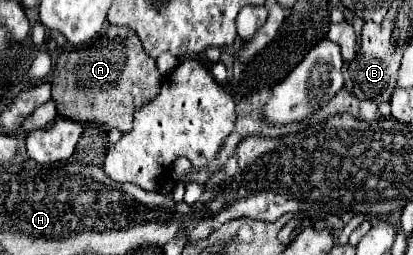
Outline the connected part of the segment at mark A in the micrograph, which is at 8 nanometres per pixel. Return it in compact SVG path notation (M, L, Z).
M110 25L94 43L90 41L74 51L58 55L52 77L52 99L56 101L58 113L68 119L118 127L126 133L132 125L134 109L154 99L160 85L162 75L142 49L138 35L130 27Z

